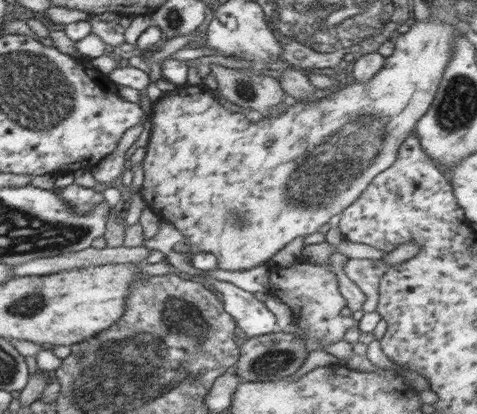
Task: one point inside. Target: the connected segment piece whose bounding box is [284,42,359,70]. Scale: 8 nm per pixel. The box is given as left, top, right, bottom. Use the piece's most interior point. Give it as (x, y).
(299, 56)

